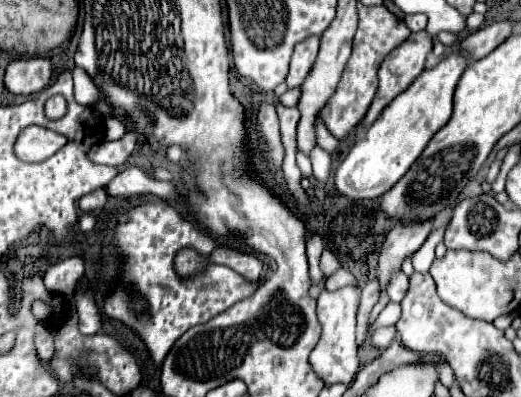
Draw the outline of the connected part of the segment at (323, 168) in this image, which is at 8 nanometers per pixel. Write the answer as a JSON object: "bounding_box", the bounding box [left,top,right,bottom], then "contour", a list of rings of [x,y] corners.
{"bounding_box":[311,147,331,185],"contour":[[[315,147],[315,153],[311,153],[311,163],[313,163],[313,177],[317,183],[325,185],[329,175],[331,175],[331,157],[325,153],[321,147]]]}

